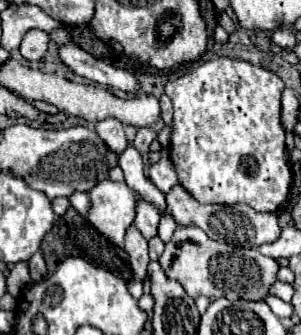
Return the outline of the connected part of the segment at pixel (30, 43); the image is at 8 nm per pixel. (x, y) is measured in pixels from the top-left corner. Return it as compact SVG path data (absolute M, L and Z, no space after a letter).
M26 34L22 44L20 44L20 52L26 60L34 62L40 60L48 48L48 34Z

